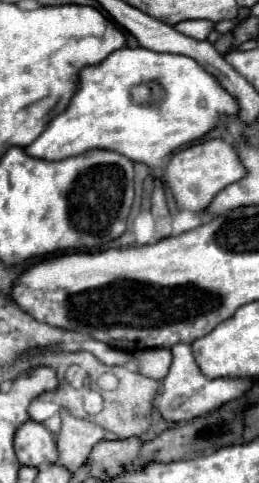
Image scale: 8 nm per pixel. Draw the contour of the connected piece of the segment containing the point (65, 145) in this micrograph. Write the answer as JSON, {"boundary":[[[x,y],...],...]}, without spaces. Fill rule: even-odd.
{"boundary":[[[141,46],[121,48],[121,50],[115,50],[99,66],[83,68],[79,90],[73,94],[69,108],[61,116],[53,118],[51,124],[45,128],[45,132],[39,136],[39,140],[29,144],[25,152],[29,156],[43,158],[43,160],[63,160],[93,148],[115,150],[133,162],[147,164],[153,174],[163,180],[166,164],[173,152],[191,146],[195,140],[203,138],[207,132],[217,128],[225,114],[235,116],[237,112],[239,112],[237,98],[227,94],[227,90],[223,90],[219,80],[211,76],[203,66],[199,66],[193,58],[177,56],[177,54],[161,54]],[[147,82],[157,82],[165,90],[165,98],[159,104],[141,106],[131,100],[131,88]]]}

